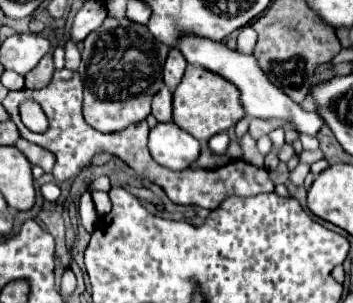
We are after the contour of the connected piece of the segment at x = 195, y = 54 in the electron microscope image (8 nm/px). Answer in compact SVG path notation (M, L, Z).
M186 37L184 41L180 41L178 49L182 51L182 55L186 57L188 63L204 67L204 69L210 69L210 71L222 75L224 79L236 83L236 87L242 93L240 101L242 101L242 105L244 105L244 109L246 109L246 113L250 117L258 117L258 119L282 119L282 121L286 121L286 127L292 127L298 133L304 133L304 135L310 135L310 137L316 137L316 133L324 125L324 121L320 117L316 117L314 111L302 109L282 89L278 89L276 85L272 85L268 81L268 77L264 77L262 69L256 65L256 59L252 55L242 55L238 51L228 49L224 43L208 41L208 39L202 39L202 37Z

